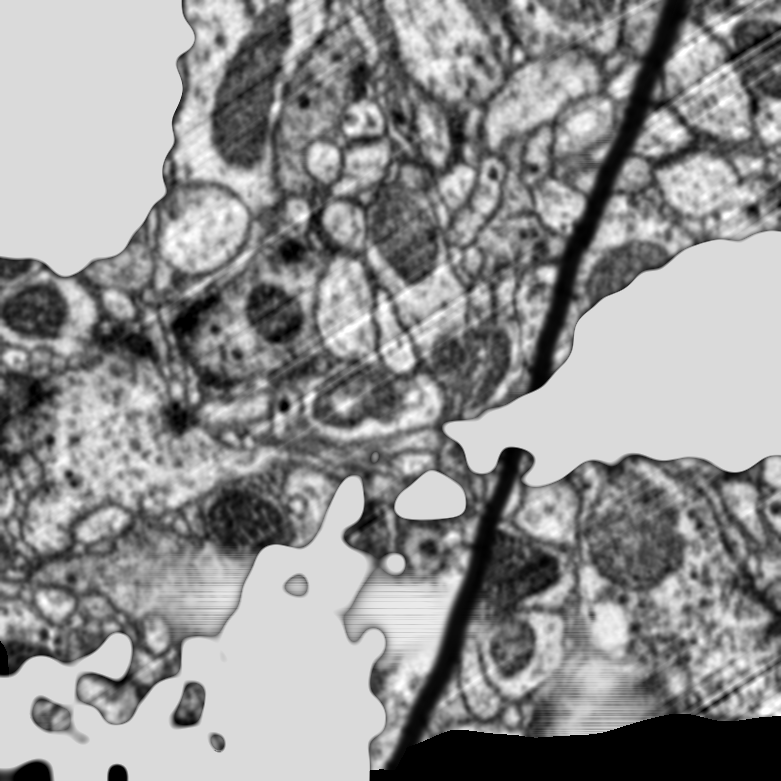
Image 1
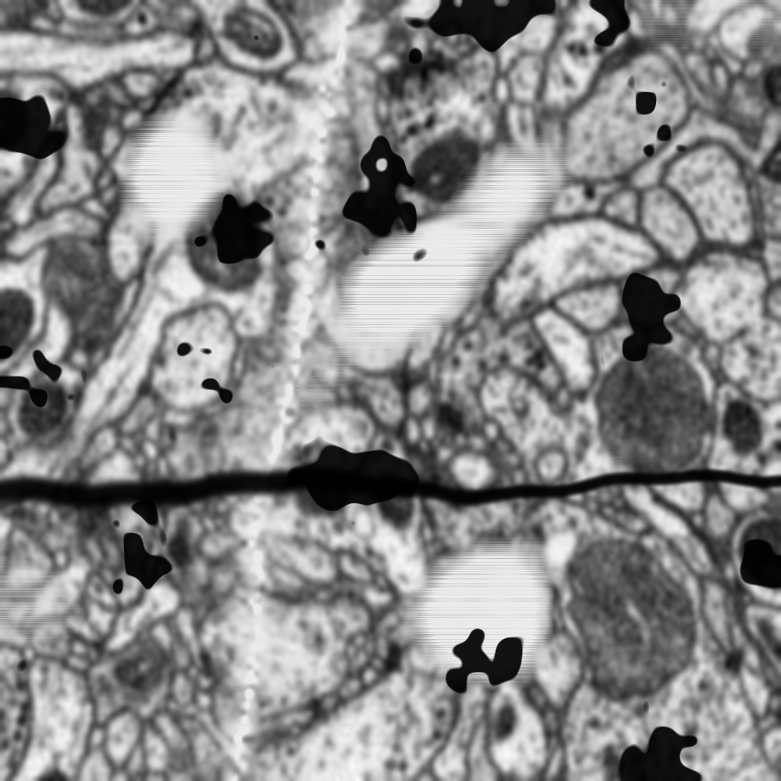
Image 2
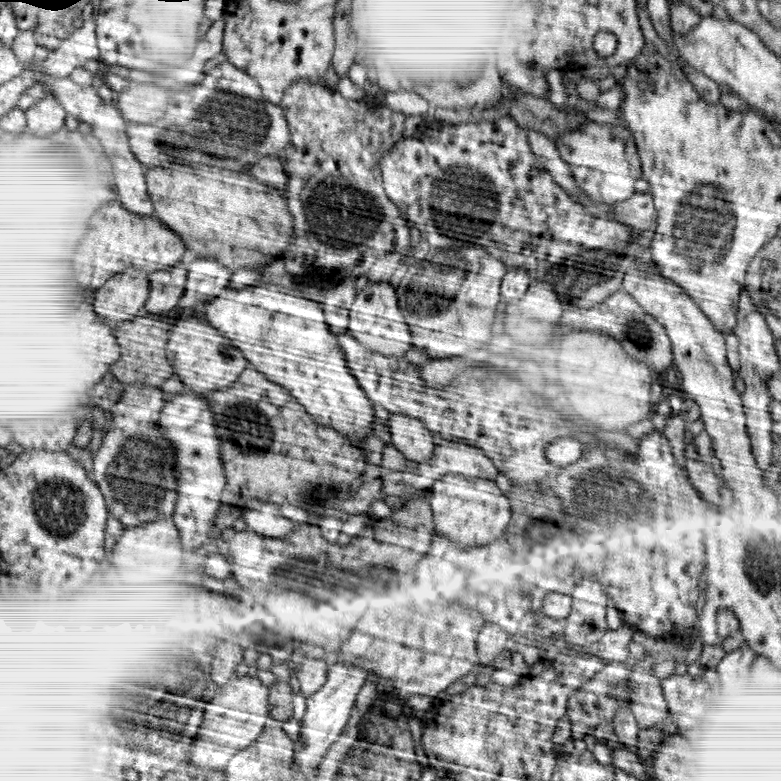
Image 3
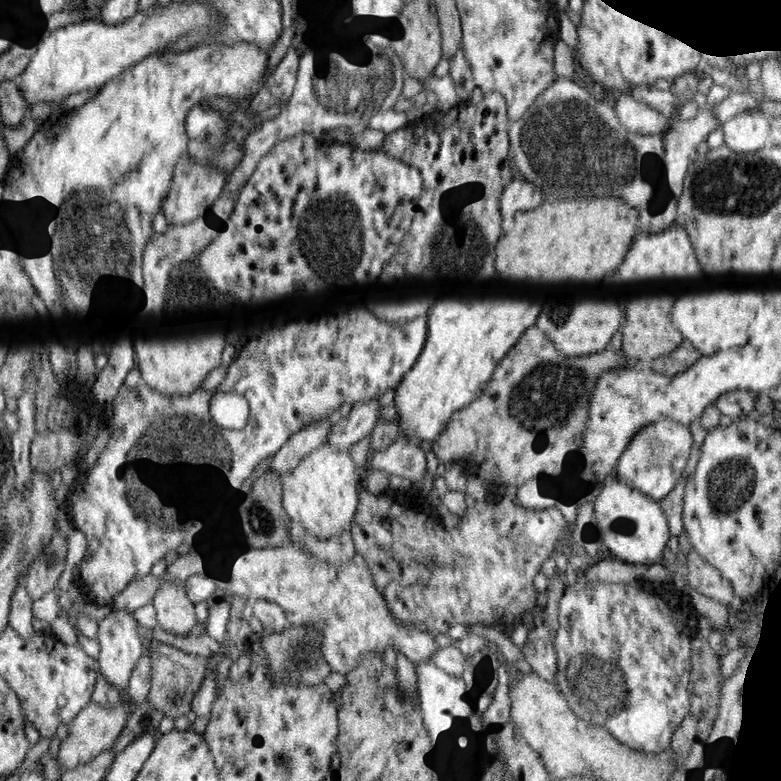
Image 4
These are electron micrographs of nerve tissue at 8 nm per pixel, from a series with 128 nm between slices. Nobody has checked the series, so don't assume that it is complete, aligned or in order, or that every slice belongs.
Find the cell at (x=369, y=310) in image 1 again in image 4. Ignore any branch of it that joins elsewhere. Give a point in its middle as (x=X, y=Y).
(x=323, y=493)

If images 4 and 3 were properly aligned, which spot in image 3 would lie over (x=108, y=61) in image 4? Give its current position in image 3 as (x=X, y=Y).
(x=685, y=51)

